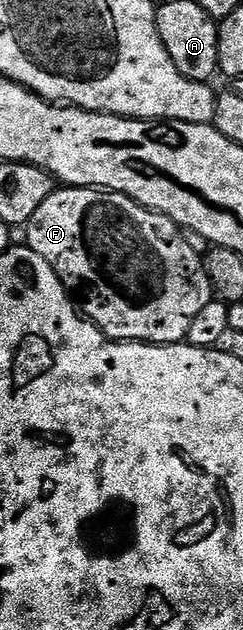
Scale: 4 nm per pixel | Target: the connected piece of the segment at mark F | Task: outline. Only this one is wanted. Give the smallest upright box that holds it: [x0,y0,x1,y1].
[25,188,213,345]

